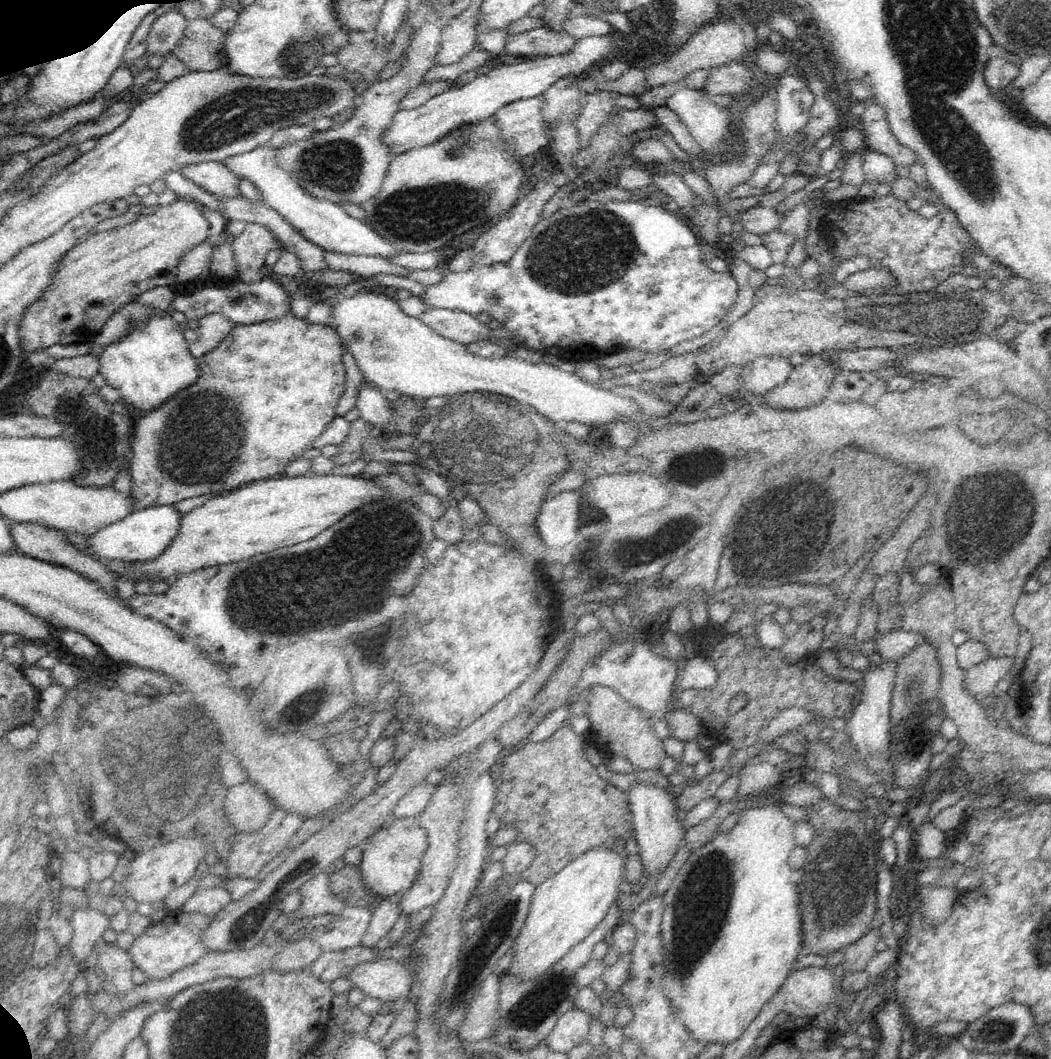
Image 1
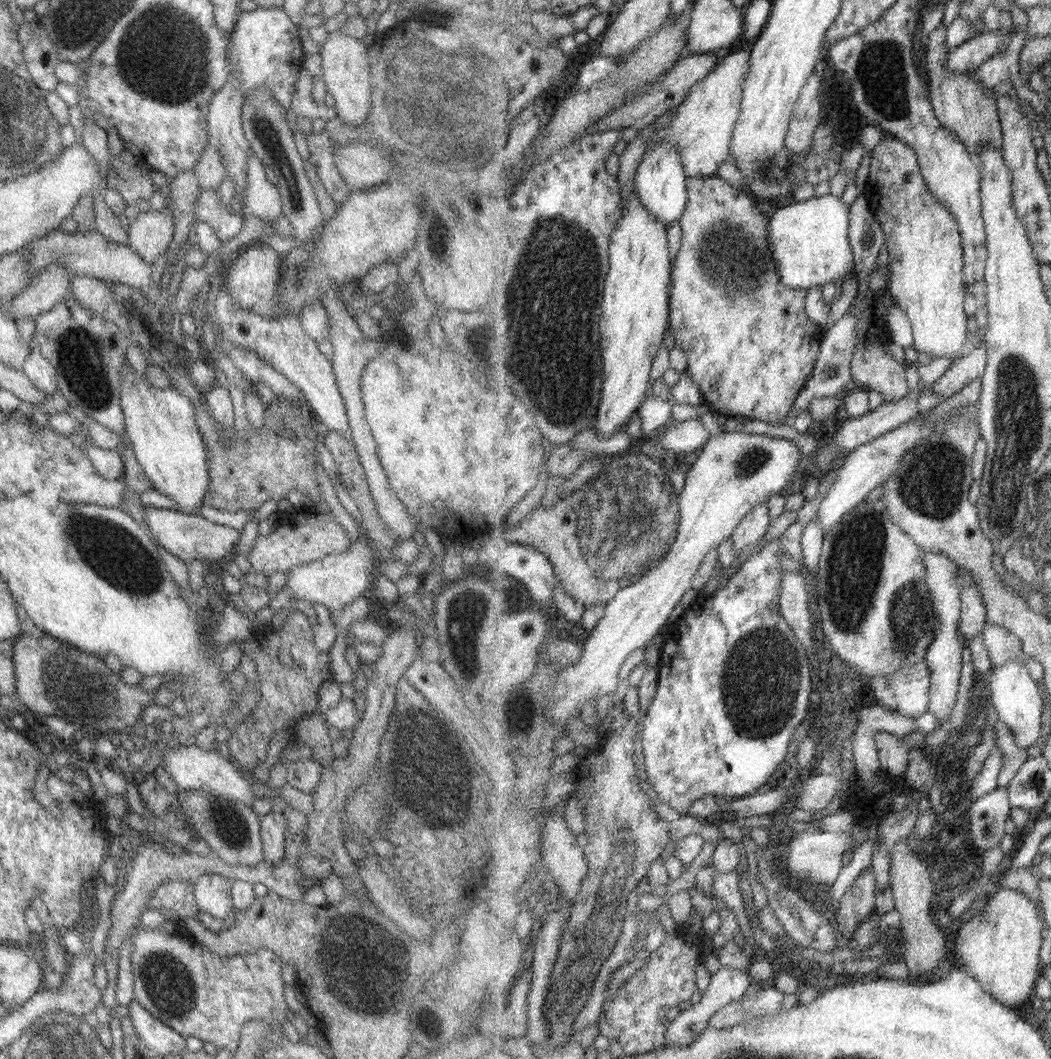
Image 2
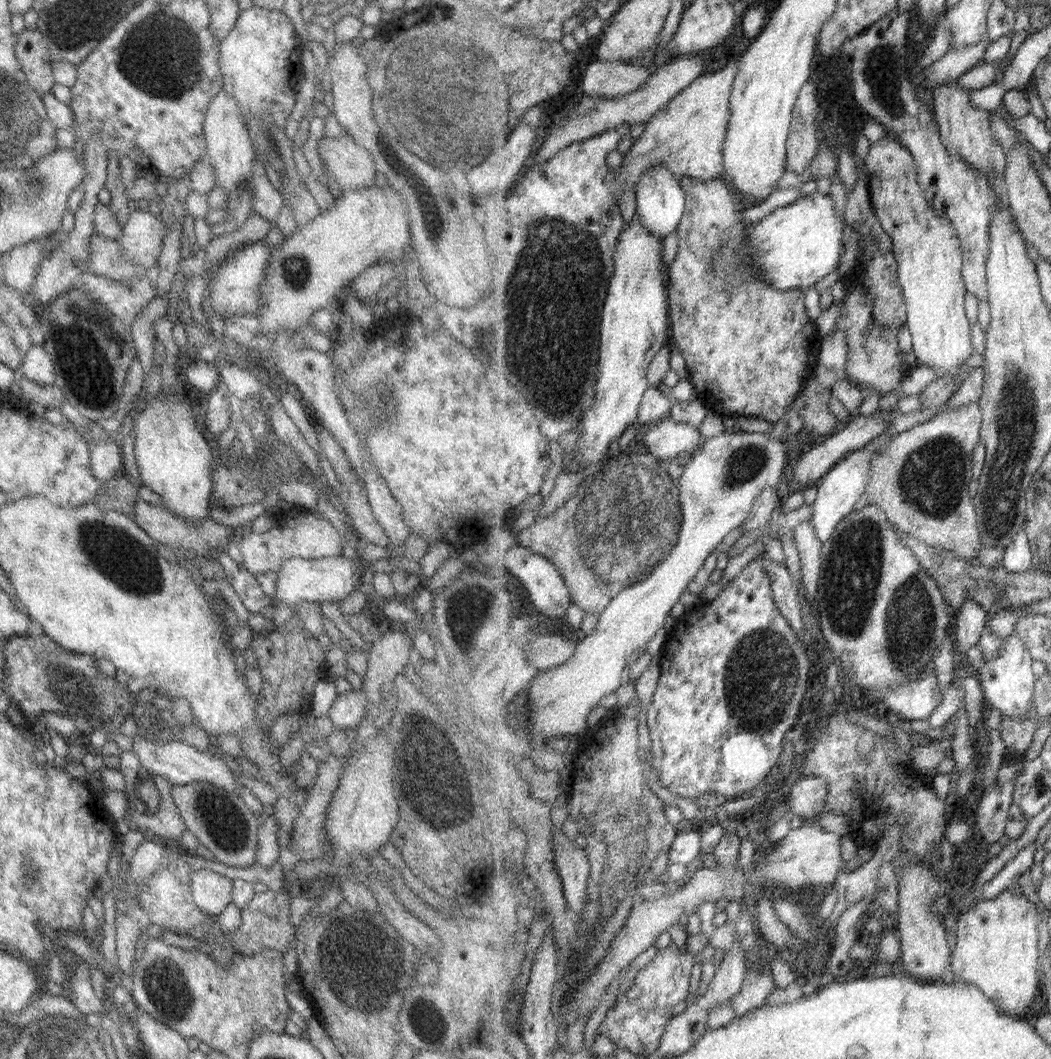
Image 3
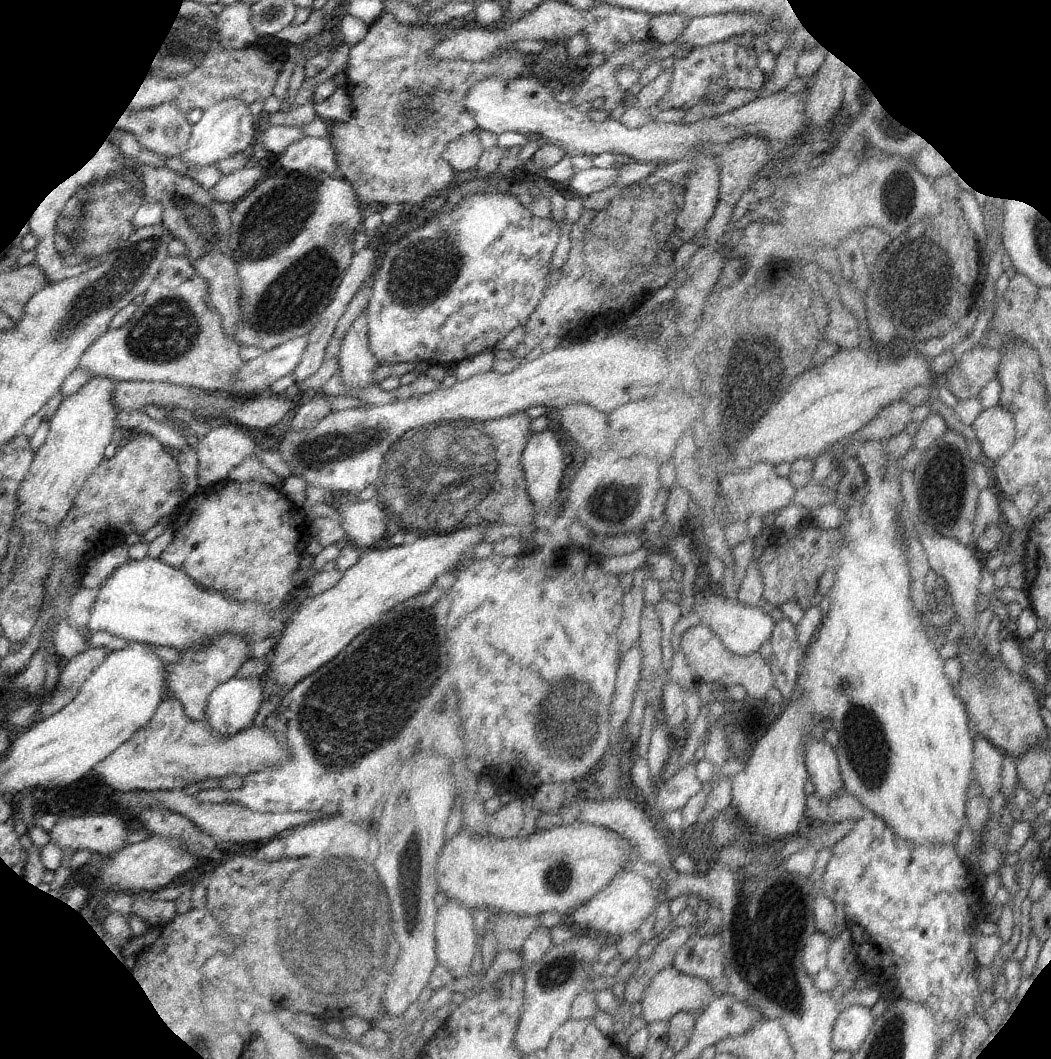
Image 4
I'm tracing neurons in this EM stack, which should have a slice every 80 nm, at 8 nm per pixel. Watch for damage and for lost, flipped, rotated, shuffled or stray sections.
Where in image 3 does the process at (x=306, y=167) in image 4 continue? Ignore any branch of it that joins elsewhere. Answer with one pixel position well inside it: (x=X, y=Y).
(x=917, y=700)

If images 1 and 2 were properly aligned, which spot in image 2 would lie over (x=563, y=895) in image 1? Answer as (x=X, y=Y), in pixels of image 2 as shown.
(x=172, y=428)

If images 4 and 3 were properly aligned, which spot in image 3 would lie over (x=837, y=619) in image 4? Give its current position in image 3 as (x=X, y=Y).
(x=222, y=644)

